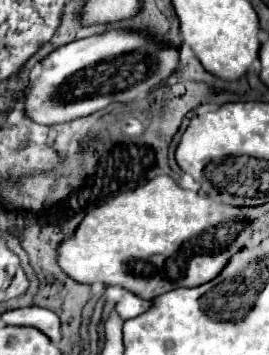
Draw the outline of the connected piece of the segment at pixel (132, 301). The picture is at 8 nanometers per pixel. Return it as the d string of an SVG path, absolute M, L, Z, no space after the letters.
M126 294L118 304L116 304L116 312L126 320L126 318L134 318L142 312L146 312L146 308L150 308L150 302L148 300L142 300L134 294Z

